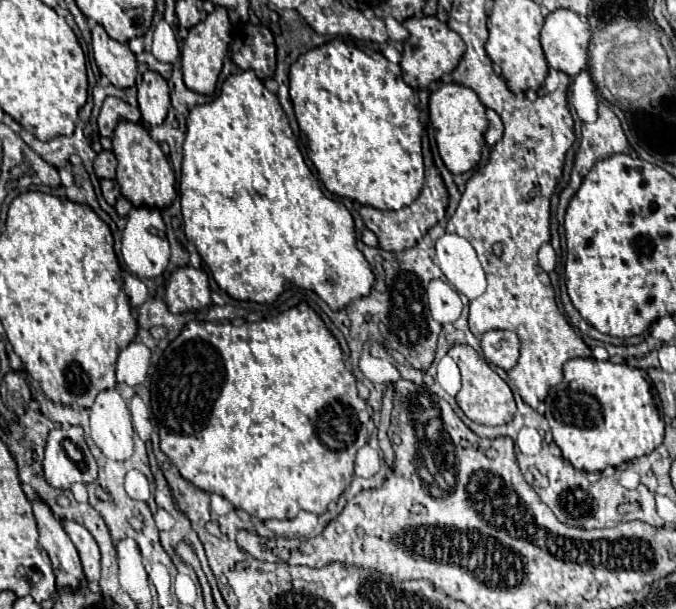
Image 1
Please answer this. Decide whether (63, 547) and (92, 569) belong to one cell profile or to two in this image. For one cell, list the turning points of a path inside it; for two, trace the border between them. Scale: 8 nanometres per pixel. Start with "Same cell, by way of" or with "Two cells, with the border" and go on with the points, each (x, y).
Two cells, with the border (62, 519), (65, 532), (69, 535), (75, 548), (77, 548), (83, 572), (88, 581)

